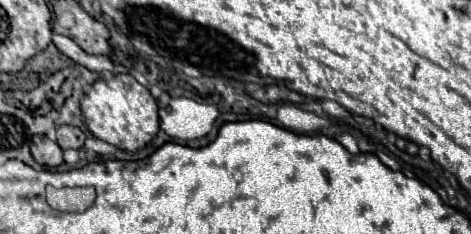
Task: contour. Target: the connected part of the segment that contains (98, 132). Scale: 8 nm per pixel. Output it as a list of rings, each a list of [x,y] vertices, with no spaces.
[[[116,74],[110,81],[97,79],[91,85],[91,91],[85,93],[81,101],[81,111],[85,115],[89,131],[97,139],[125,151],[137,151],[145,147],[159,131],[157,101],[151,97],[147,87],[143,87],[129,74]]]

